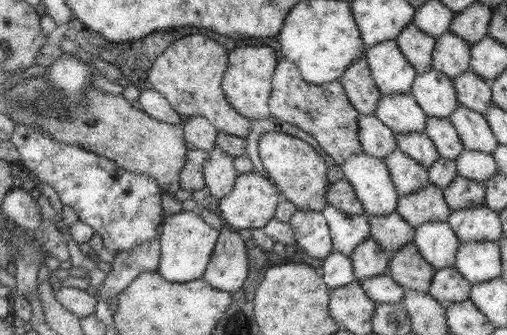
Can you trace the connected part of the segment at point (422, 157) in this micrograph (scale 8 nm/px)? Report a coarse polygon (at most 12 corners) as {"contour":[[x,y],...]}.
{"contour":[[424,131],[398,133],[398,149],[429,169],[439,158]]}

